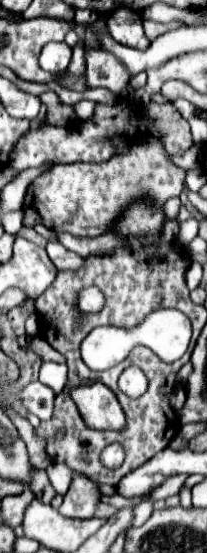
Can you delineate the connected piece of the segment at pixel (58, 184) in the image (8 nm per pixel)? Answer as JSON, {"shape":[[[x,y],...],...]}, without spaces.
{"shape":[[[142,138],[126,154],[116,154],[106,162],[74,162],[74,164],[58,164],[50,170],[42,172],[38,180],[28,186],[28,194],[24,200],[24,224],[34,226],[42,222],[46,228],[56,228],[56,232],[68,232],[72,236],[100,236],[106,232],[106,226],[118,218],[118,214],[134,202],[136,198],[150,198],[156,204],[164,204],[172,196],[180,196],[184,188],[186,170],[178,168],[170,158],[166,148],[154,138]]]}

